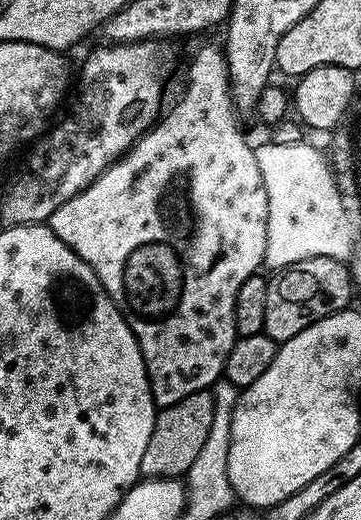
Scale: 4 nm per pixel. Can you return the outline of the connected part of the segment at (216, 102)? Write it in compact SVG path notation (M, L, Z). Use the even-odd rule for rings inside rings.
M203 44L192 54L191 61L187 64L187 81L183 84L183 93L180 94L179 101L171 109L169 108L166 109L162 119L152 124L129 151L108 165L91 184L77 194L73 194L69 202L57 206L49 221L53 234L57 234L57 238L61 238L61 242L65 242L65 246L72 248L75 255L81 257L84 264L91 267L91 272L97 274L101 286L105 286L109 298L113 298L117 310L121 310L125 322L133 330L143 355L156 409L173 406L181 402L181 398L189 398L189 394L206 392L223 376L225 362L237 339L235 331L237 292L250 276L256 275L264 267L263 259L267 249L269 226L269 198L265 194L261 166L257 166L253 144L243 137L243 132L239 129L241 116L231 97L227 54L220 45L218 48L215 44Z

